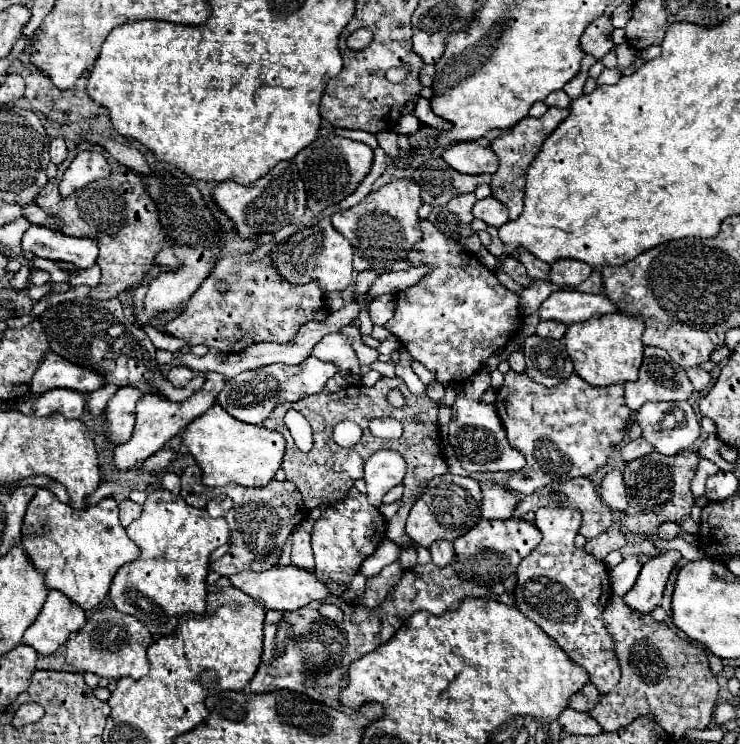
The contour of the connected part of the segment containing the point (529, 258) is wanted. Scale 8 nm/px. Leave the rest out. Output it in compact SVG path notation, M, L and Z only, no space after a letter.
M521 248L517 250L517 258L521 260L521 264L527 268L527 274L529 274L529 278L543 278L543 280L547 280L547 274L549 274L549 264L545 264L543 260L539 260L539 258L535 258L531 252L523 252Z

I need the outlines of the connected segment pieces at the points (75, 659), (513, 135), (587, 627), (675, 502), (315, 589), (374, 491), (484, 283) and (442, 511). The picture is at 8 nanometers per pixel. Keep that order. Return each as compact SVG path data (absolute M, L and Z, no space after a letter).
M99 608L87 616L85 628L69 636L65 656L67 662L75 666L77 672L93 672L105 678L131 676L139 680L149 672L145 650L151 642L153 642L151 632L137 618L117 612L115 608Z
M549 108L541 118L539 118L539 132L533 134L531 132L531 116L525 116L523 120L519 120L515 126L503 130L503 134L499 138L495 138L491 142L491 150L497 154L499 158L499 170L491 176L491 196L497 200L501 200L511 214L519 214L523 210L523 172L527 170L527 166L535 160L535 156L539 154L545 138L557 128L557 124L561 120L565 120L567 110L561 108Z
M547 506L539 508L535 512L535 524L543 534L543 540L529 556L521 560L517 568L517 586L515 586L517 608L529 620L533 620L541 630L545 630L557 644L561 644L561 648L589 672L589 682L595 684L601 694L611 692L611 688L621 678L621 670L613 648L615 640L603 624L603 608L611 598L607 568L603 566L601 560L585 554L575 546L573 540L581 526L581 512L577 508L547 508Z
M683 450L675 456L661 456L659 452L651 452L647 456L627 462L623 470L623 480L627 486L627 510L621 518L621 526L627 532L651 542L659 540L657 528L663 522L677 522L677 524L683 522L693 508L693 496L689 496L689 484L695 476L695 468L697 468L695 450Z
M273 566L265 572L239 572L235 576L229 578L231 584L239 590L243 590L245 594L249 594L251 598L257 598L257 600L263 600L265 602L265 608L271 608L271 610L279 610L279 612L285 612L285 610L297 610L313 600L325 600L331 590L319 582L313 574L313 570L305 570L305 568L297 568L297 566Z
M381 450L375 452L365 462L365 484L367 484L367 498L369 502L379 508L381 498L397 486L405 476L405 460L395 450Z
M421 220L423 240L409 252L407 260L419 266L421 262L431 268L431 272L415 286L399 292L395 296L397 308L393 318L385 324L385 328L395 334L401 344L411 352L411 356L421 362L427 370L437 374L437 380L441 384L449 382L465 382L473 374L477 374L483 366L483 360L487 360L491 354L495 354L499 348L503 348L511 336L519 330L521 314L519 314L519 296L505 286L499 284L497 276L489 272L473 254L463 252L459 244L445 234L441 234L429 220Z
M443 474L431 480L431 486L423 492L423 496L413 504L407 516L407 536L417 544L429 548L435 540L457 540L477 520L481 518L481 488L471 476L455 476Z

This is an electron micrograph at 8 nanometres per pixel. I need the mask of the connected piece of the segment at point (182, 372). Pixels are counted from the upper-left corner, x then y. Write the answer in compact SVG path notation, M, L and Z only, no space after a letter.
M173 366L167 374L167 380L175 386L175 388L183 388L189 380L193 378L193 370L183 368L183 366Z

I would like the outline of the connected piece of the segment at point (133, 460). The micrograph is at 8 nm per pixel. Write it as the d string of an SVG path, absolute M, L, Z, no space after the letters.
M209 372L207 374L207 380L203 384L201 390L197 390L193 396L189 396L187 400L183 402L173 402L169 398L165 398L163 394L159 394L157 390L149 390L141 396L141 400L137 402L137 410L135 410L135 430L133 430L133 436L129 442L121 444L115 448L115 466L119 470L129 470L129 468L135 468L139 466L143 460L147 460L149 456L153 456L157 450L163 448L165 442L169 442L175 434L179 434L193 418L201 416L207 408L213 406L215 402L215 396L221 392L221 388L225 386L227 378L217 374L217 372Z

